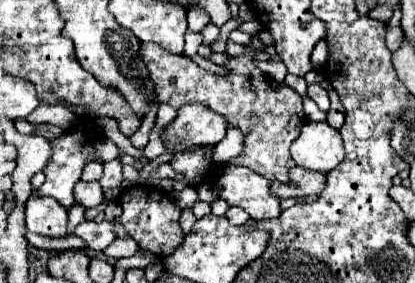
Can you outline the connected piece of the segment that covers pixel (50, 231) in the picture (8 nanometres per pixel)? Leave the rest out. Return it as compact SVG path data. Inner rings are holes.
M35 197L25 203L27 229L45 237L67 237L67 211L51 197Z

